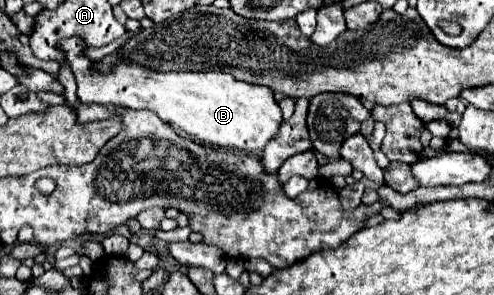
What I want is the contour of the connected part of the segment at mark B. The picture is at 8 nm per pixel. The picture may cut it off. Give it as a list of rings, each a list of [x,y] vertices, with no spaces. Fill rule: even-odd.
[[[79,37],[61,41],[61,49],[67,53],[65,59],[75,73],[77,97],[81,103],[147,109],[157,113],[165,123],[183,131],[185,135],[197,137],[201,143],[245,153],[259,153],[273,137],[277,137],[283,123],[281,107],[269,87],[237,81],[231,73],[155,73],[121,61],[109,75],[103,75],[91,73],[91,61],[83,55],[85,45]]]

